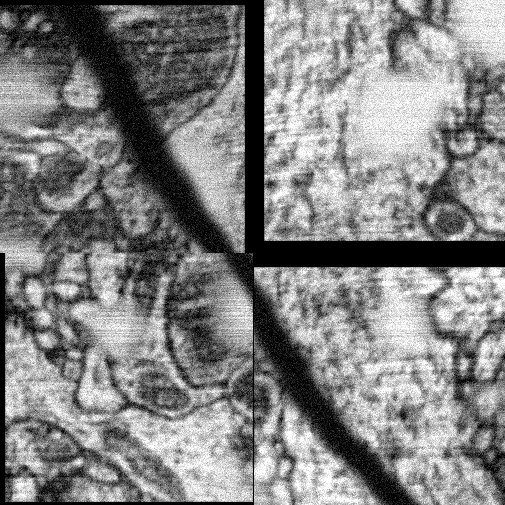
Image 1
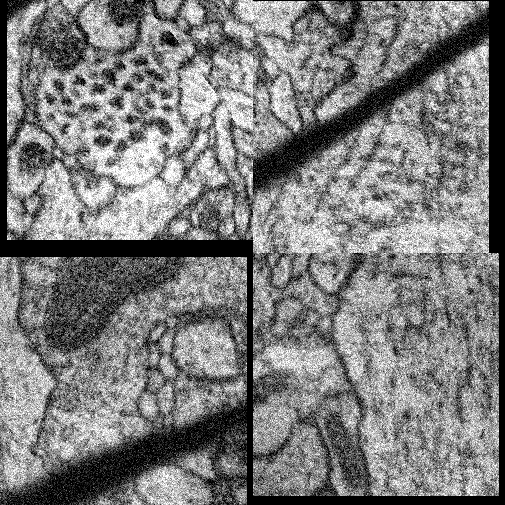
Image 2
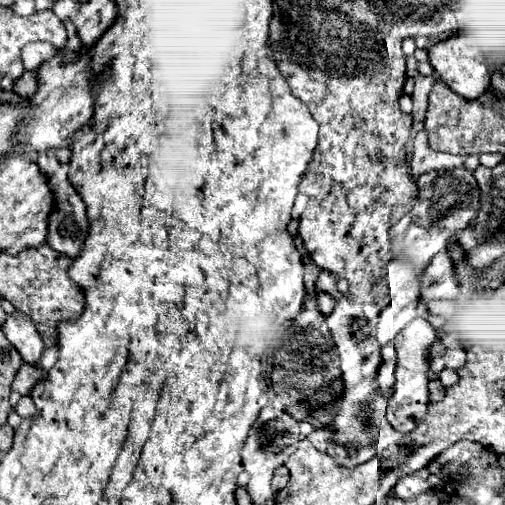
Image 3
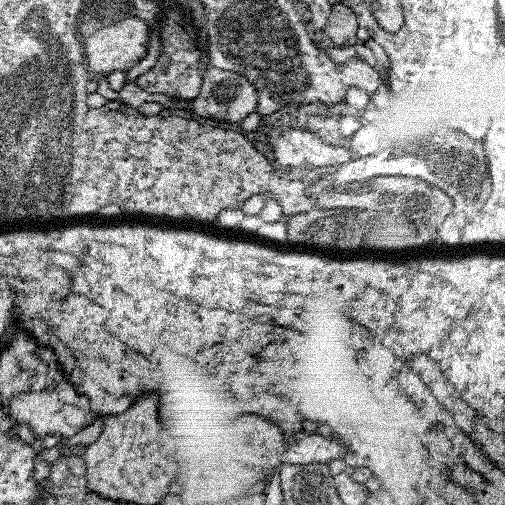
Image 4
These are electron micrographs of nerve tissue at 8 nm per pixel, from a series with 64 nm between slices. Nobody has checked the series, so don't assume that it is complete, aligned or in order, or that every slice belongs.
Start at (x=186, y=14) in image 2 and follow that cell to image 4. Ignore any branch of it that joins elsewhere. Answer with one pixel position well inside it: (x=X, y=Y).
(x=349, y=125)

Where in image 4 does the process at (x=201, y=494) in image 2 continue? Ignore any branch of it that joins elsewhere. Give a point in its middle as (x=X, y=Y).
(x=328, y=128)

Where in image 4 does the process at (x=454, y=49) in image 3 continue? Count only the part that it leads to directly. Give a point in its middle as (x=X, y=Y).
(x=120, y=47)

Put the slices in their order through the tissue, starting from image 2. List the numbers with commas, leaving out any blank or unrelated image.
2, 3, 1, 4

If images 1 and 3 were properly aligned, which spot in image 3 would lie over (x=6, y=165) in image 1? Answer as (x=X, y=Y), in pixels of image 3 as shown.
(x=501, y=174)

